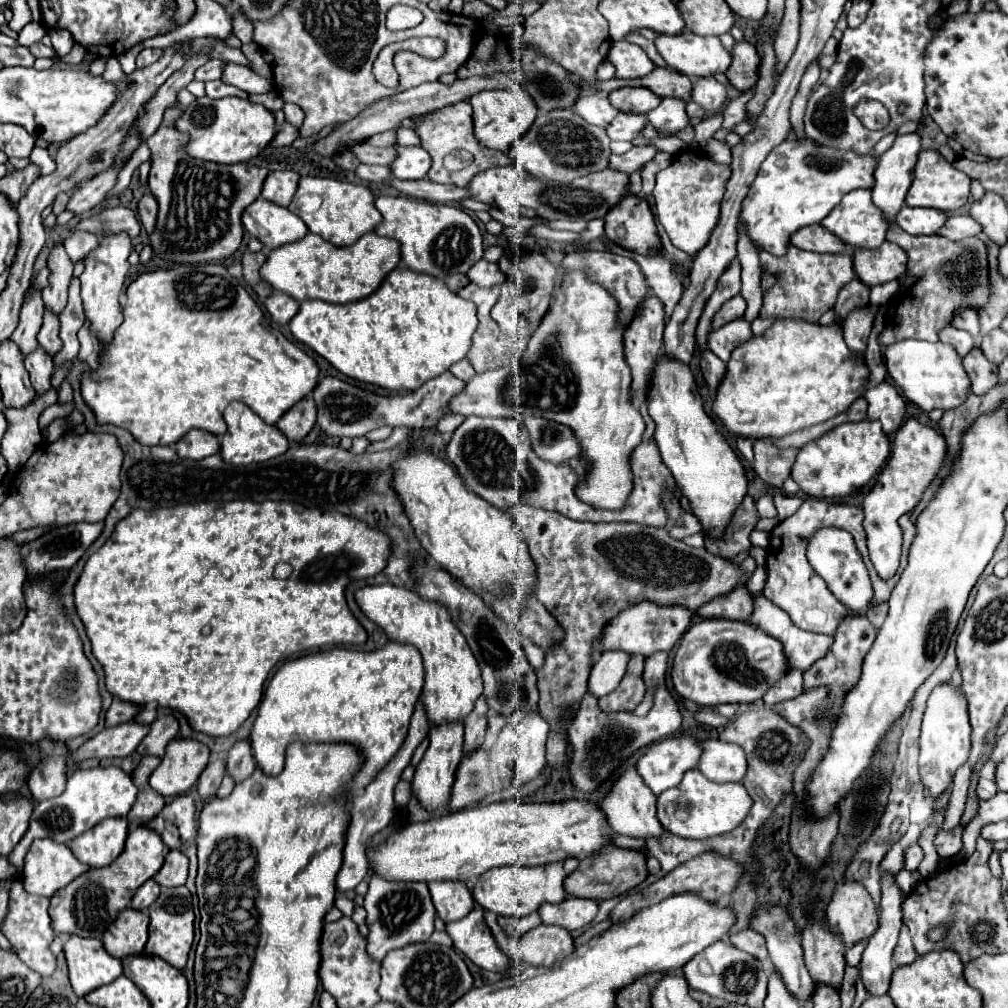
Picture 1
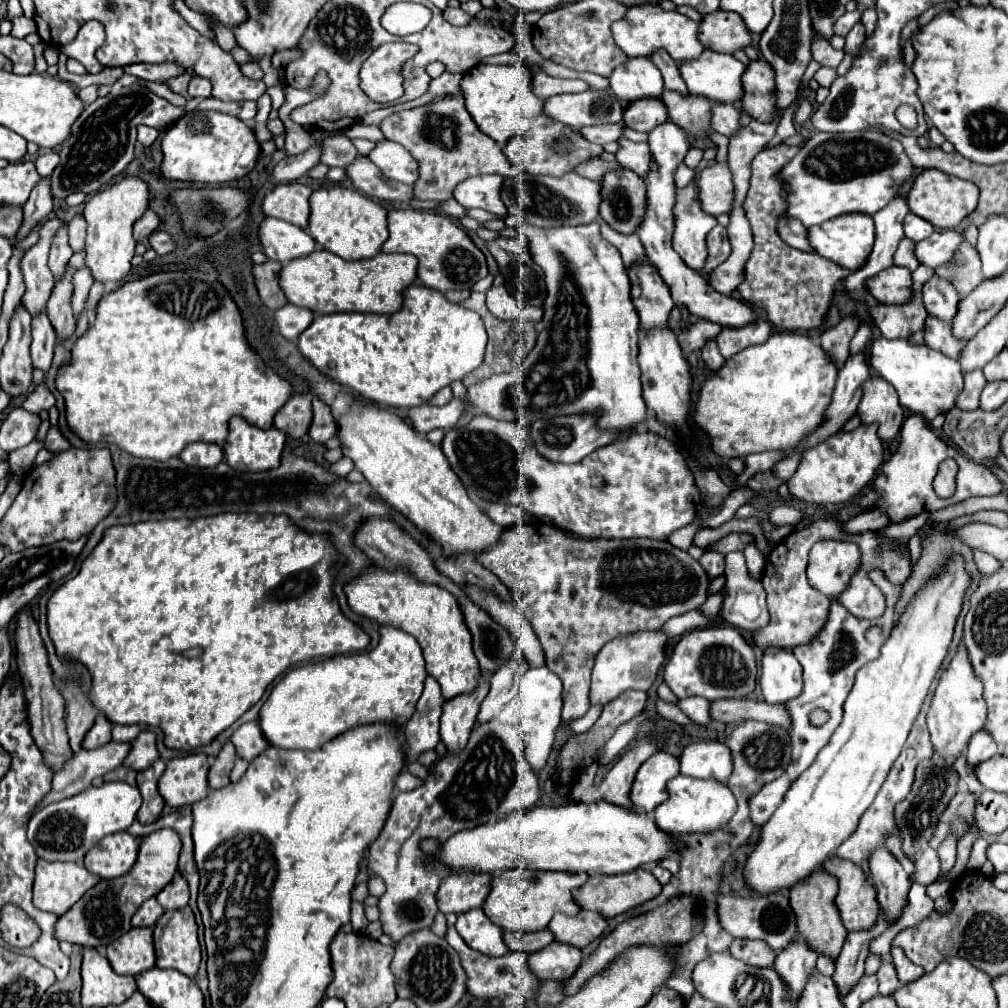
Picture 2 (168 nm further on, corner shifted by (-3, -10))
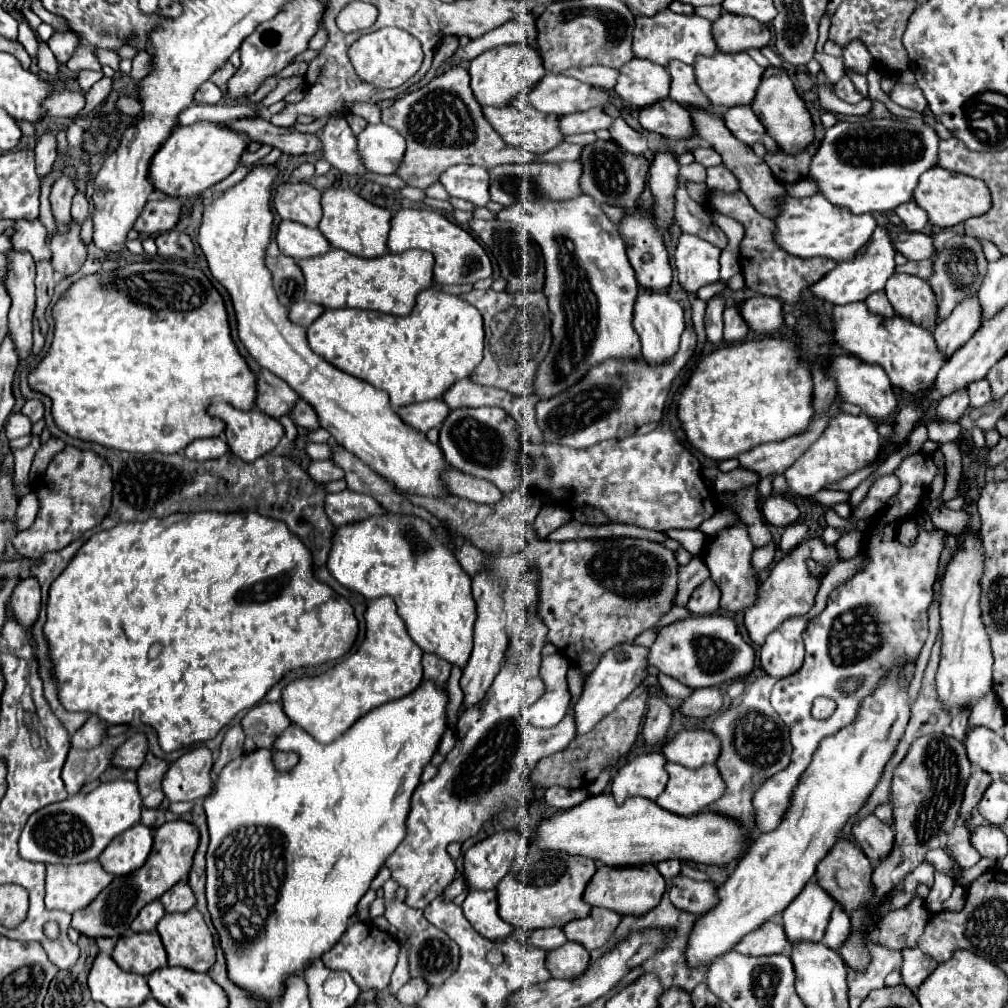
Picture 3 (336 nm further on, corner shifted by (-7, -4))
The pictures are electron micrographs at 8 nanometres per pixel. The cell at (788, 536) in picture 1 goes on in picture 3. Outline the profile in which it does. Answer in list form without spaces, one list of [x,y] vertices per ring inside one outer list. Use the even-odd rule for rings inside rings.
[[[815,537],[815,539],[809,539],[801,545],[797,545],[797,549],[793,549],[785,559],[781,559],[773,567],[769,579],[763,581],[763,585],[757,589],[755,605],[745,611],[745,629],[753,643],[763,645],[763,641],[765,641],[767,633],[771,633],[771,629],[777,629],[787,617],[803,615],[813,607],[821,579],[815,579],[807,571],[807,559],[815,559],[815,561],[833,565],[837,561],[837,551],[835,551],[835,547],[825,547],[823,541],[819,537]]]

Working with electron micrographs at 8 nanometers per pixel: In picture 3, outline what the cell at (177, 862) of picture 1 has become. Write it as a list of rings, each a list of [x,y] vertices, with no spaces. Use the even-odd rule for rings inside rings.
[[[179,881],[179,885],[175,885],[167,893],[163,893],[163,897],[159,901],[163,903],[165,913],[185,913],[187,909],[195,907],[195,895],[191,893],[191,889],[185,881]]]

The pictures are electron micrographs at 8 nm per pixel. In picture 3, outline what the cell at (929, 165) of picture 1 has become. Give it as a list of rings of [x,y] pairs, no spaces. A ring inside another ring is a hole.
[[[935,167],[935,169],[929,169],[927,173],[923,173],[923,177],[919,179],[919,189],[915,189],[913,199],[921,205],[921,209],[927,211],[929,223],[933,227],[941,227],[941,229],[955,227],[955,225],[967,221],[969,217],[985,215],[991,209],[991,191],[987,189],[987,185],[981,179],[951,173],[943,167]]]

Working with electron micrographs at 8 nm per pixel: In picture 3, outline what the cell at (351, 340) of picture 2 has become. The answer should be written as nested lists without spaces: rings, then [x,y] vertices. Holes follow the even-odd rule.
[[[431,287],[419,293],[417,305],[407,317],[395,317],[363,309],[327,309],[307,329],[307,339],[311,349],[325,357],[329,363],[337,365],[341,371],[347,371],[353,377],[371,383],[375,389],[385,391],[389,395],[391,407],[403,407],[415,401],[437,399],[455,381],[469,377],[483,359],[485,331],[481,313],[473,305],[467,305],[463,299],[455,295],[443,293],[439,287]]]

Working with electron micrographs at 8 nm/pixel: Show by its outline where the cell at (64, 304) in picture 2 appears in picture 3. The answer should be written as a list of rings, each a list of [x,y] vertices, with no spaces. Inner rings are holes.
[[[71,219],[69,229],[65,233],[57,233],[51,239],[51,245],[49,245],[53,251],[51,263],[53,263],[53,269],[63,277],[79,271],[79,267],[87,257],[87,247],[81,241],[79,231],[81,231],[81,225],[75,219]]]

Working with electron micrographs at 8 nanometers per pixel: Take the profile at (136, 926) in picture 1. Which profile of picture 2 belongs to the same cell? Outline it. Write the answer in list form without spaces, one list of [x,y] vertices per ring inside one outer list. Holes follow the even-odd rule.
[[[133,927],[107,945],[107,959],[119,975],[137,975],[155,965],[153,929]]]

